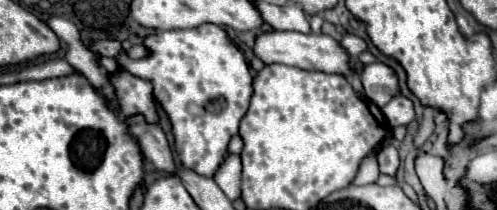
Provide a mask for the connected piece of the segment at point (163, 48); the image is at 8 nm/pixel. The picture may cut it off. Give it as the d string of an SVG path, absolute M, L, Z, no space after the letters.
M202 24L192 30L158 32L148 36L144 46L150 56L132 60L120 50L116 62L130 74L154 84L154 96L172 122L182 166L200 176L214 176L218 164L228 154L230 138L238 134L238 124L252 96L252 76L244 54L230 44L226 32L214 24Z

